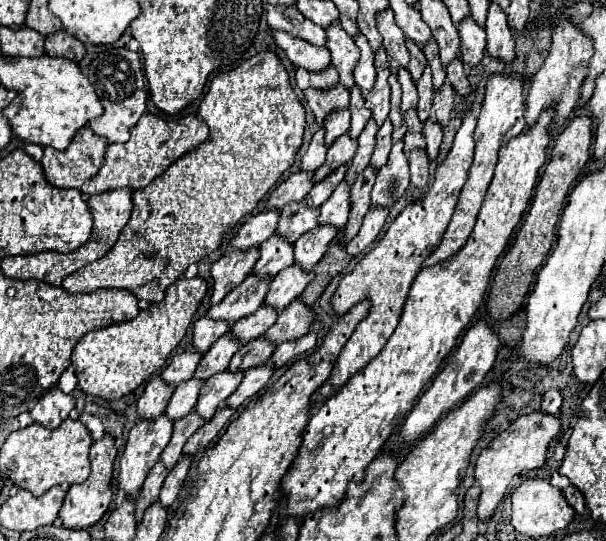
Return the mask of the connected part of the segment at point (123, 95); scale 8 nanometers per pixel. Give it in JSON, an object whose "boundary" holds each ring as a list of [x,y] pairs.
{"boundary":[[[103,46],[99,54],[87,66],[87,78],[91,80],[101,104],[103,114],[89,122],[89,128],[107,138],[109,142],[127,142],[131,128],[145,112],[147,104],[147,90],[145,90],[145,76],[141,72],[141,60],[137,52],[121,46]]]}

